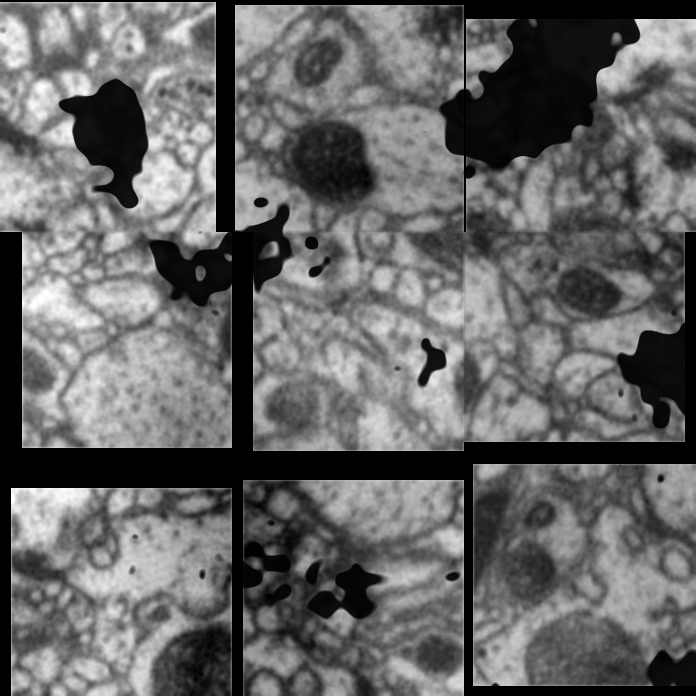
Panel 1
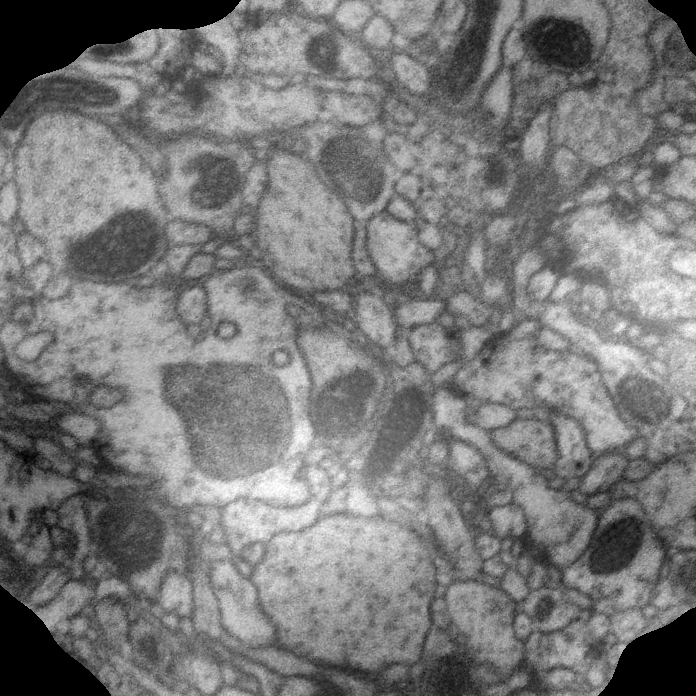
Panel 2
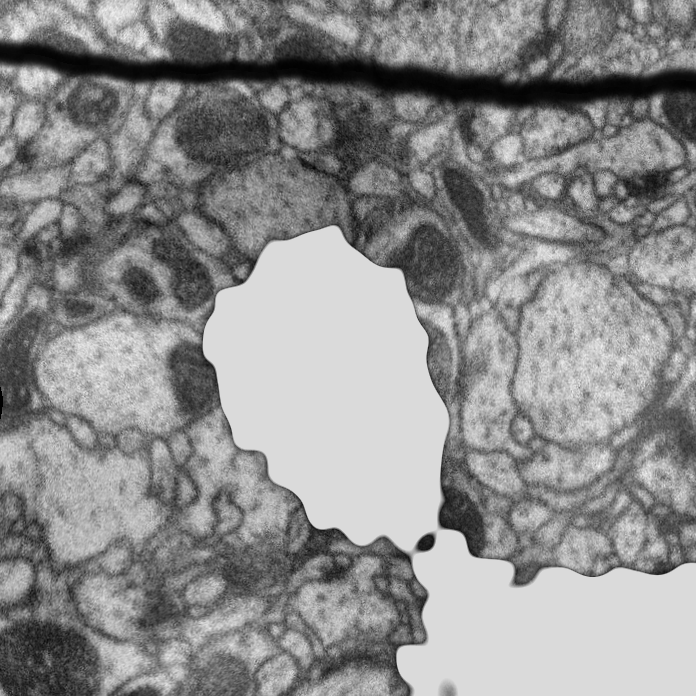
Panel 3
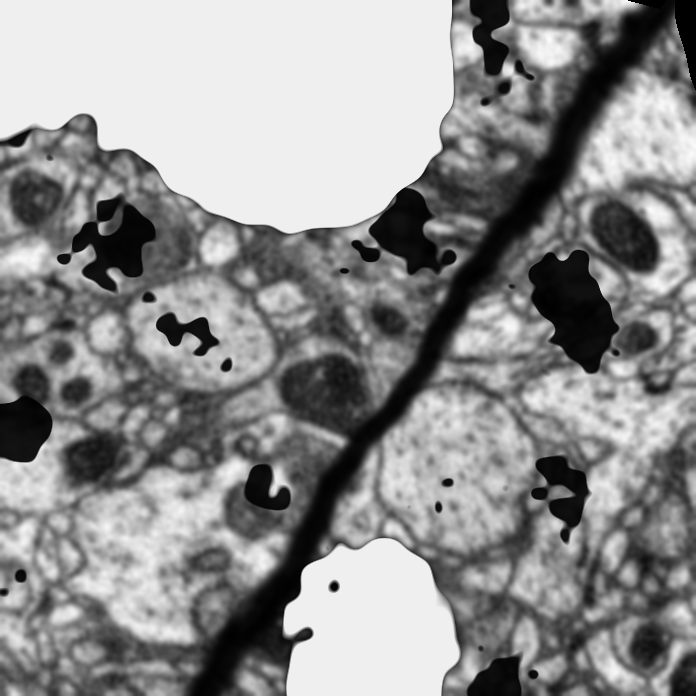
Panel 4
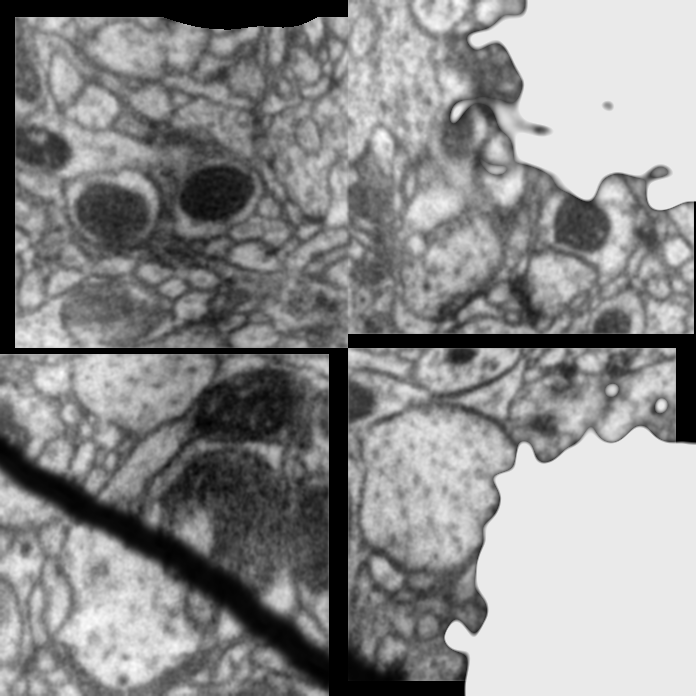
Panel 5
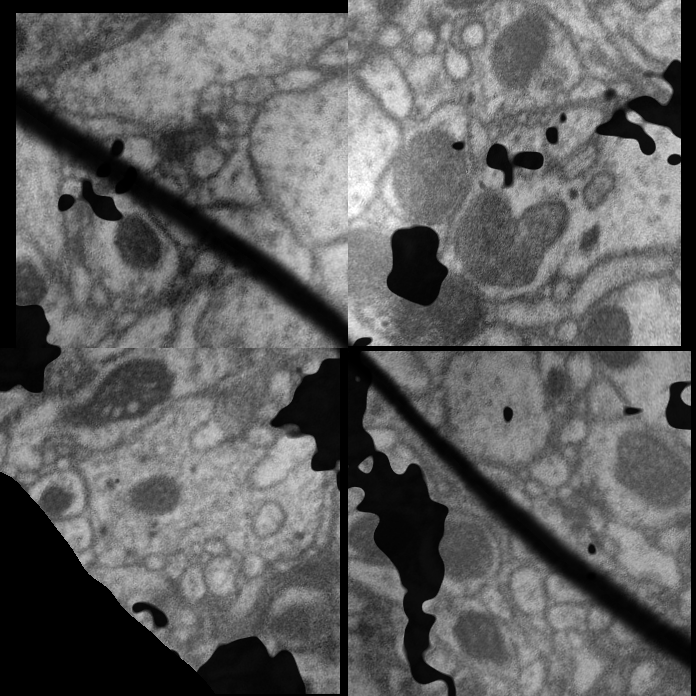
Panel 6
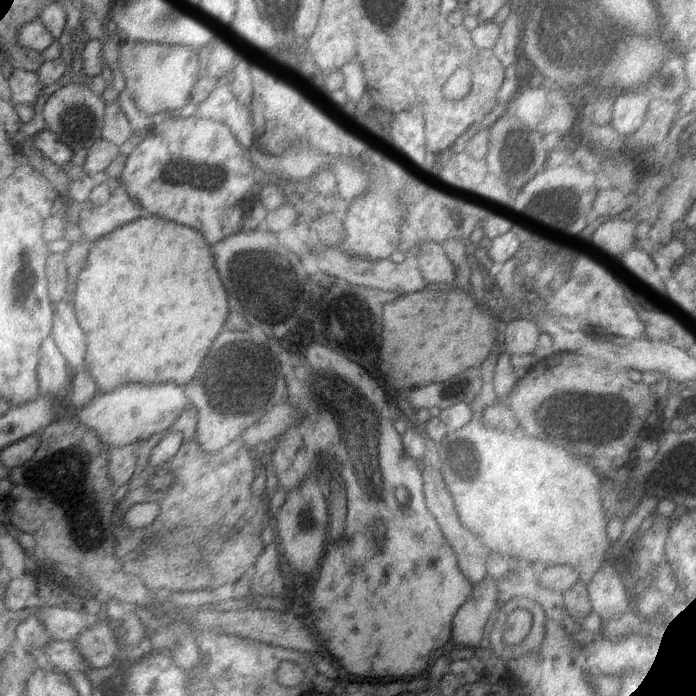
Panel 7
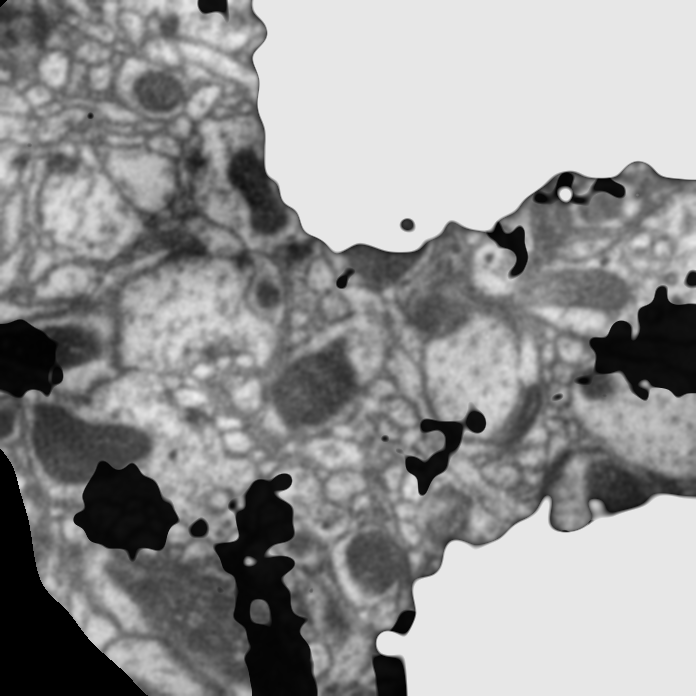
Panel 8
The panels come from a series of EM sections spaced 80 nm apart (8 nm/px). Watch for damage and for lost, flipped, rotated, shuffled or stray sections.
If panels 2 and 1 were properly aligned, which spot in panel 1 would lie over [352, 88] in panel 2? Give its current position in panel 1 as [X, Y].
[357, 343]

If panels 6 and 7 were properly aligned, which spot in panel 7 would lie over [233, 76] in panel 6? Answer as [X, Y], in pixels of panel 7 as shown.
[37, 259]

